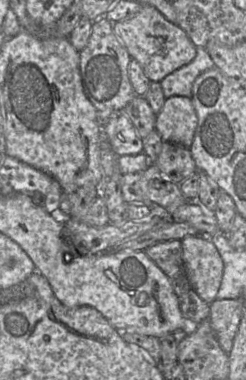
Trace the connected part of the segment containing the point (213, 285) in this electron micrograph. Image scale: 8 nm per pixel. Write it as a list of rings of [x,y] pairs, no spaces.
[[[186,236],[181,240],[186,276],[199,297],[211,304],[221,285],[224,263],[216,246],[206,237]]]

